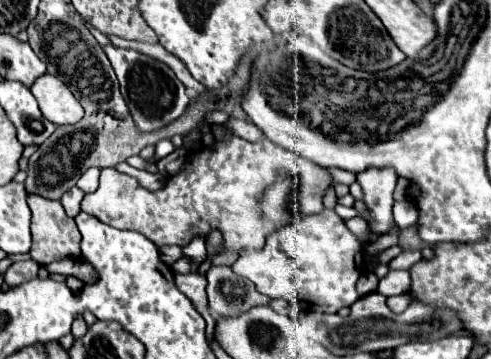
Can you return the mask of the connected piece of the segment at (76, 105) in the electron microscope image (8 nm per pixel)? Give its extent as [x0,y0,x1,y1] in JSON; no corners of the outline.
[30,72,84,124]

